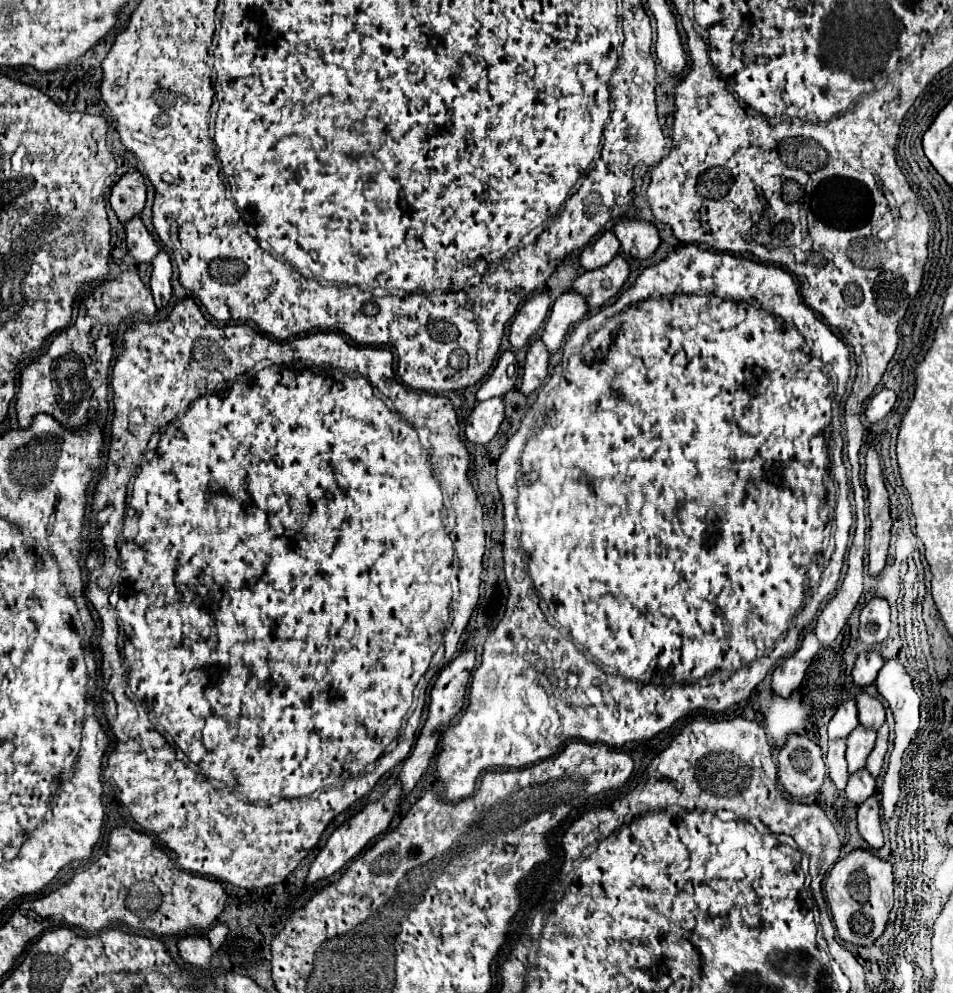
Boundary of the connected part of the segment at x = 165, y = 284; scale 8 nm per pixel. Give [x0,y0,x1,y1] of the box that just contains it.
[151,252,171,308]

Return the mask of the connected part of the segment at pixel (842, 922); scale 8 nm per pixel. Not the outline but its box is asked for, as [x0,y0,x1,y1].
[825,850,895,948]

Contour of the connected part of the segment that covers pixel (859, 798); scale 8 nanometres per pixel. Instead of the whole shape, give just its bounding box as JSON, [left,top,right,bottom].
[845,770,875,804]

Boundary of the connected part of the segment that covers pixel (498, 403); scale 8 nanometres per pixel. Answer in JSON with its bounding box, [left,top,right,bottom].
[465,398,505,444]

